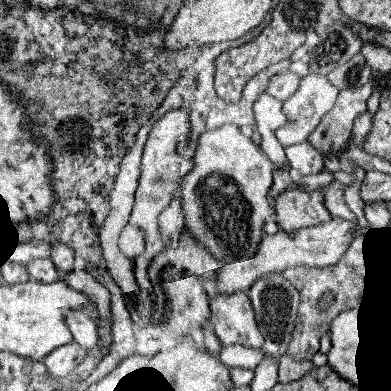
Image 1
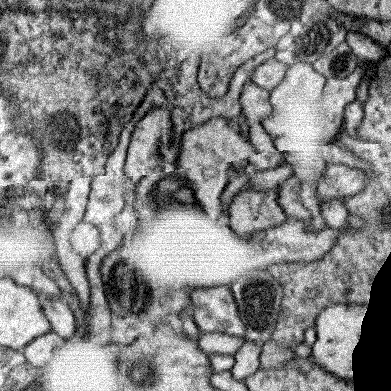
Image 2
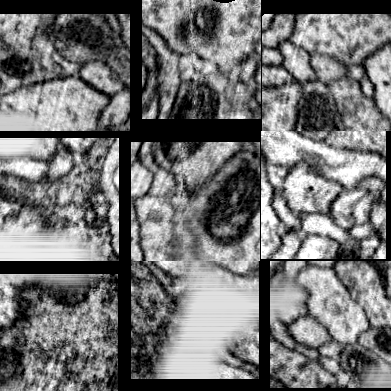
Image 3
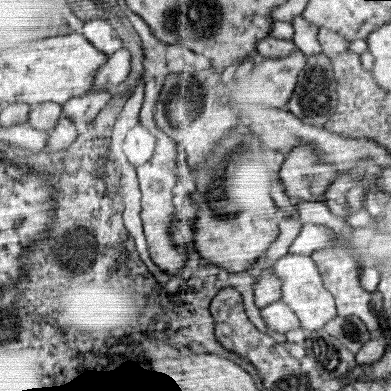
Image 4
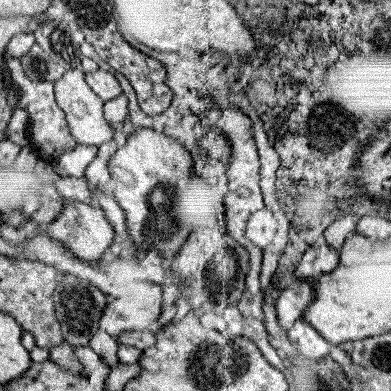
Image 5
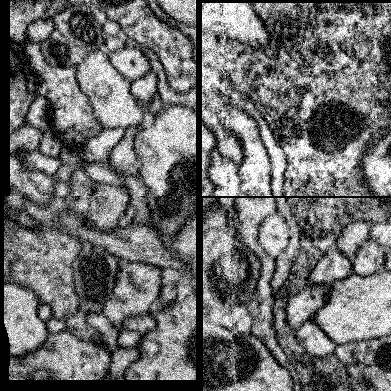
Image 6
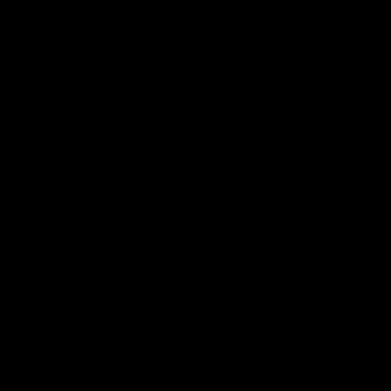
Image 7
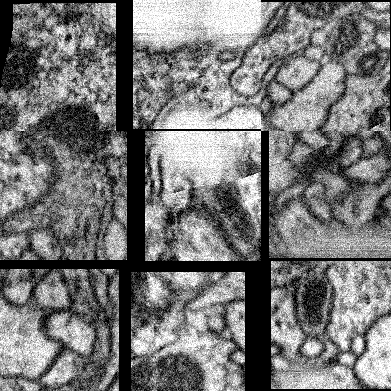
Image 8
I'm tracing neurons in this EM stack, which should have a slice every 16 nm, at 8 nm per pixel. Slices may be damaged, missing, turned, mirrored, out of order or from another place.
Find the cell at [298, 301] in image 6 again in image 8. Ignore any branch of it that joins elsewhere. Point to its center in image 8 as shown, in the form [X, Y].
[73, 331]

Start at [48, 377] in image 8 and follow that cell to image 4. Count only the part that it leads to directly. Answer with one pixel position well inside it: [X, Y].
[100, 34]

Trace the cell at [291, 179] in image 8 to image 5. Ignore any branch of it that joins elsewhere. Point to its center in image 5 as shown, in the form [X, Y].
[99, 179]

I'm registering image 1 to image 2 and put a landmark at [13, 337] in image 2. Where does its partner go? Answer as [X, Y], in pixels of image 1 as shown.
[34, 346]

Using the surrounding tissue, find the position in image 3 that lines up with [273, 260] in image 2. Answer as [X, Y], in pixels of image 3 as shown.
[330, 149]

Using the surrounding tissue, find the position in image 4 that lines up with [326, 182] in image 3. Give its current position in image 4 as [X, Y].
[321, 168]

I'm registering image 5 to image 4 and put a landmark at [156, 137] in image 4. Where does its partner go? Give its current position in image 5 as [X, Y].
[245, 237]

